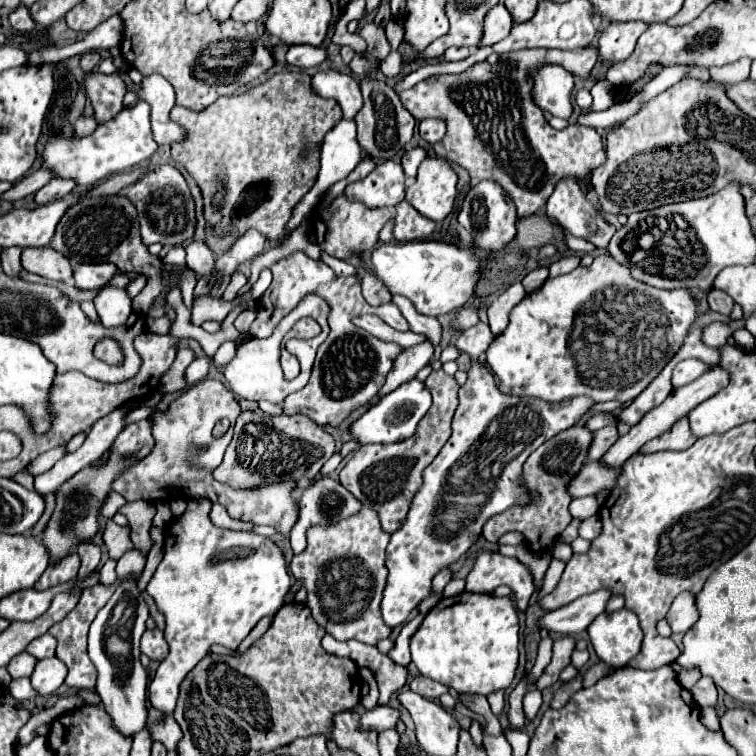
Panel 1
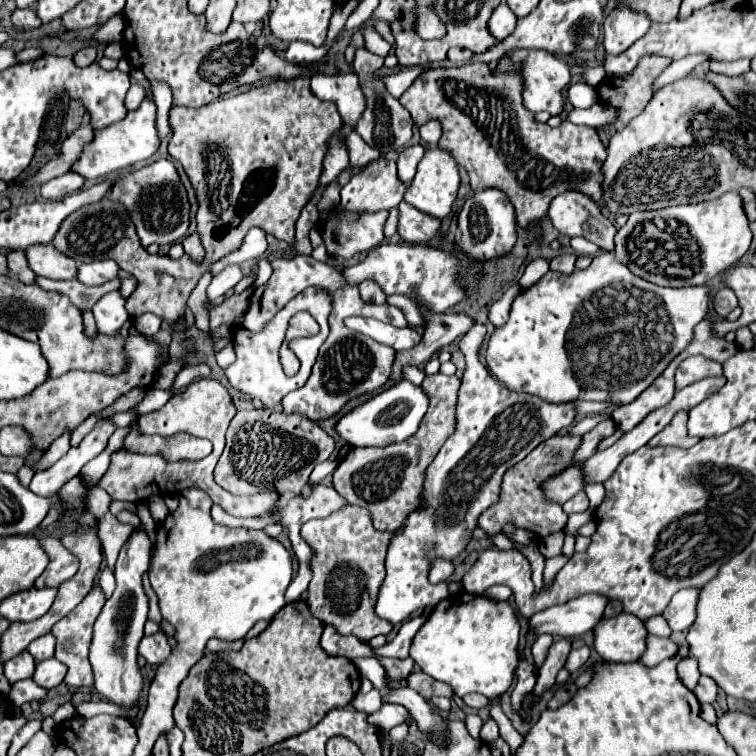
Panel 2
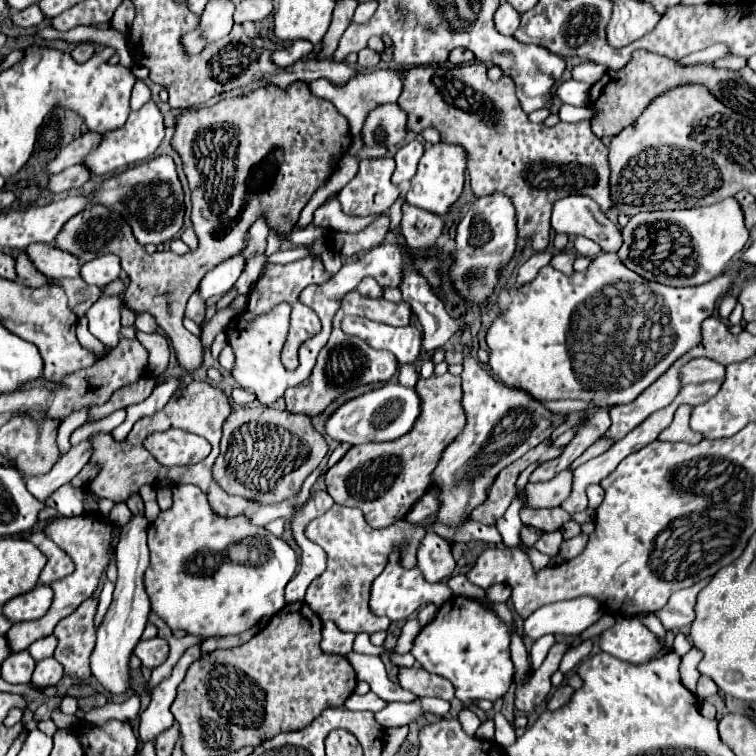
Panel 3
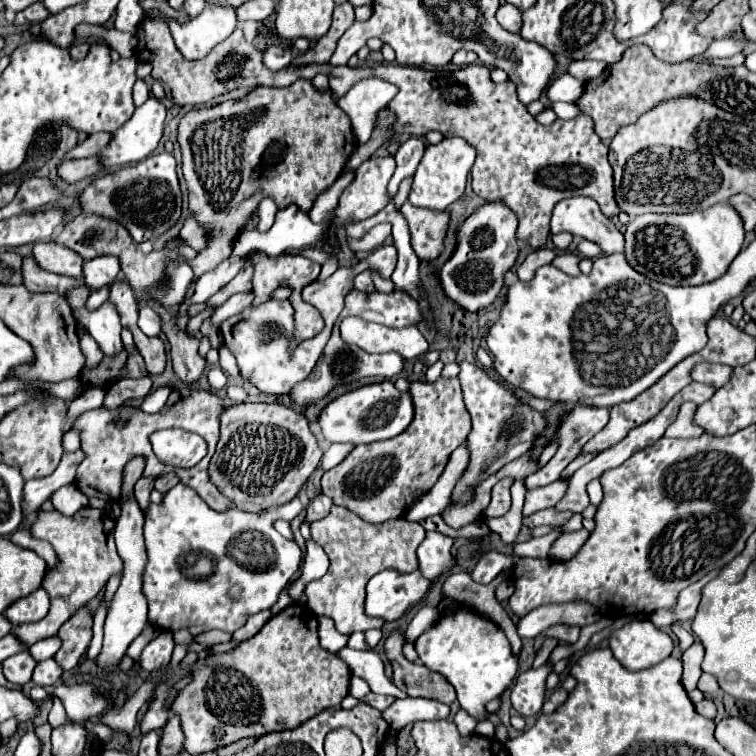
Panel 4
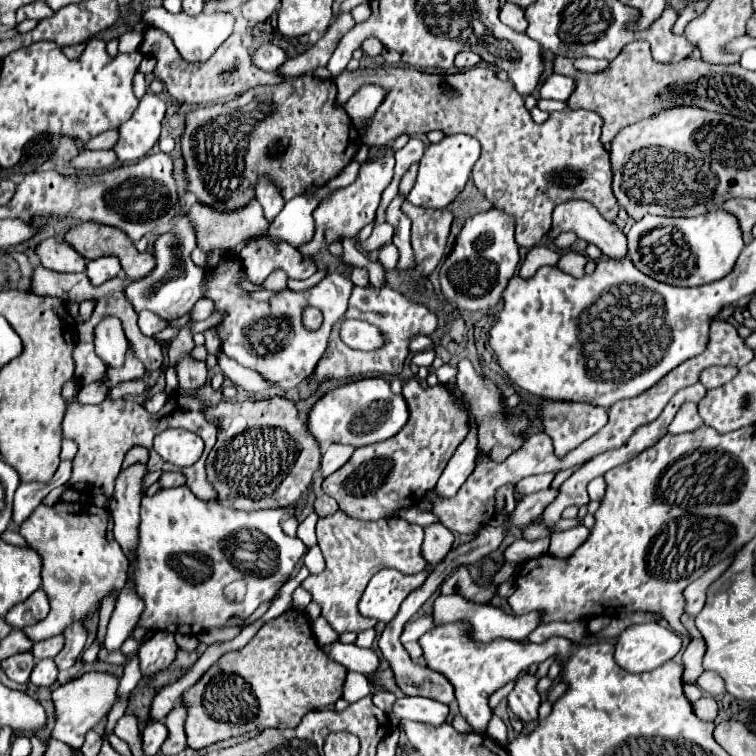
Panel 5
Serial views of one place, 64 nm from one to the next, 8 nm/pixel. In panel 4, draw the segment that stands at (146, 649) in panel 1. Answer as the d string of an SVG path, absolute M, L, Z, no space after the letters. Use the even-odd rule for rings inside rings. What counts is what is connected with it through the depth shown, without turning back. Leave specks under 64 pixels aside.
M162 632L150 644L146 644L146 648L142 650L142 654L140 654L142 670L152 672L152 670L158 670L158 668L166 666L170 662L172 650L174 650L172 632Z

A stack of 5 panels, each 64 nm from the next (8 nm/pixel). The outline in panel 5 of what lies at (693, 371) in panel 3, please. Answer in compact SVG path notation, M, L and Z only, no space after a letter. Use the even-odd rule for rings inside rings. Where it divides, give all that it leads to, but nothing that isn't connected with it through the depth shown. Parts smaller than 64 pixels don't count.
M720 366L720 368L706 368L704 372L700 372L700 382L710 390L710 388L718 388L726 382L730 382L736 376L738 368L732 366Z

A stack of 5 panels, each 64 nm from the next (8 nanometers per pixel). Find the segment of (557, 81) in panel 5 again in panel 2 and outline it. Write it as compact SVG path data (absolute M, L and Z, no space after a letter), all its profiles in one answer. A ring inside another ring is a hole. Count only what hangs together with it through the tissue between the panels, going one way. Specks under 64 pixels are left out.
M572 84L566 94L576 108L590 108L596 104L596 90L588 84Z

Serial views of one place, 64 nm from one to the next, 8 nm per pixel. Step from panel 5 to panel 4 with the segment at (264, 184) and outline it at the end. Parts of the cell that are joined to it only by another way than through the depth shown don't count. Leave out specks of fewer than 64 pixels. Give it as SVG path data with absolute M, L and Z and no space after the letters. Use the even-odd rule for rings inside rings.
M264 198L258 208L258 230L266 232L274 224L274 216L276 216L276 204L270 198Z

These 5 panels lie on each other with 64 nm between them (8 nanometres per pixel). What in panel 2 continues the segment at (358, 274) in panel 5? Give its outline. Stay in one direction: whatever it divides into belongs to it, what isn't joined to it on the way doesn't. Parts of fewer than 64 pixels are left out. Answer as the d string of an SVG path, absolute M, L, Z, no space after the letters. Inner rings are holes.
M364 280L364 282L360 284L360 296L362 296L362 300L366 300L368 304L384 304L384 302L386 302L384 290L382 290L374 280Z

